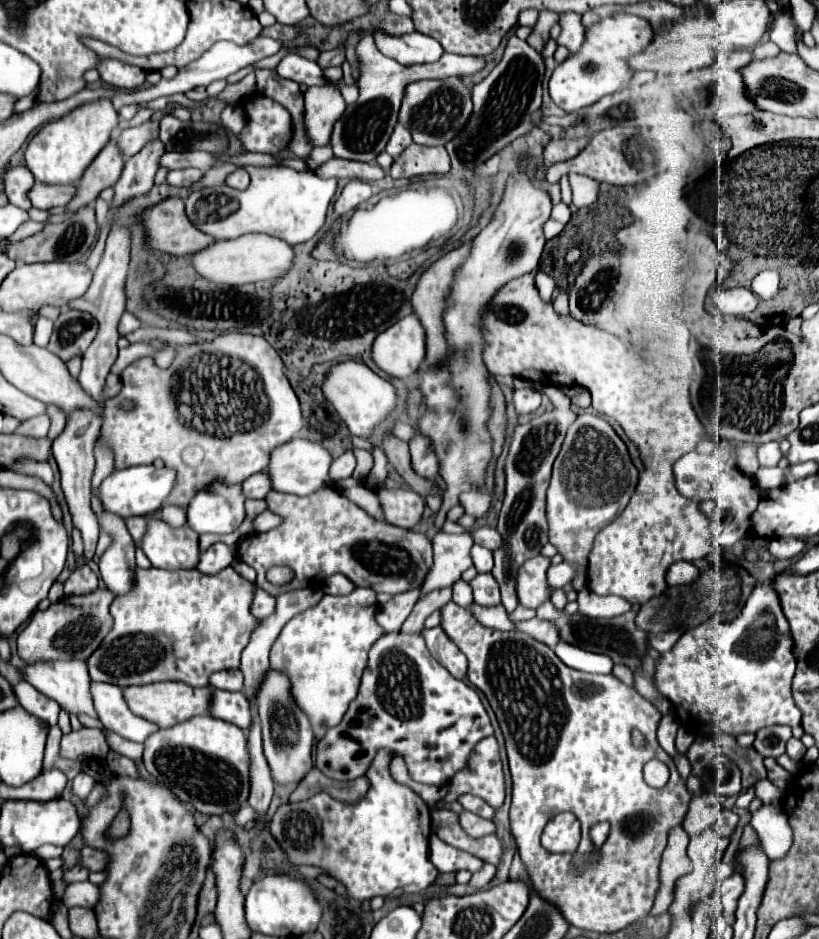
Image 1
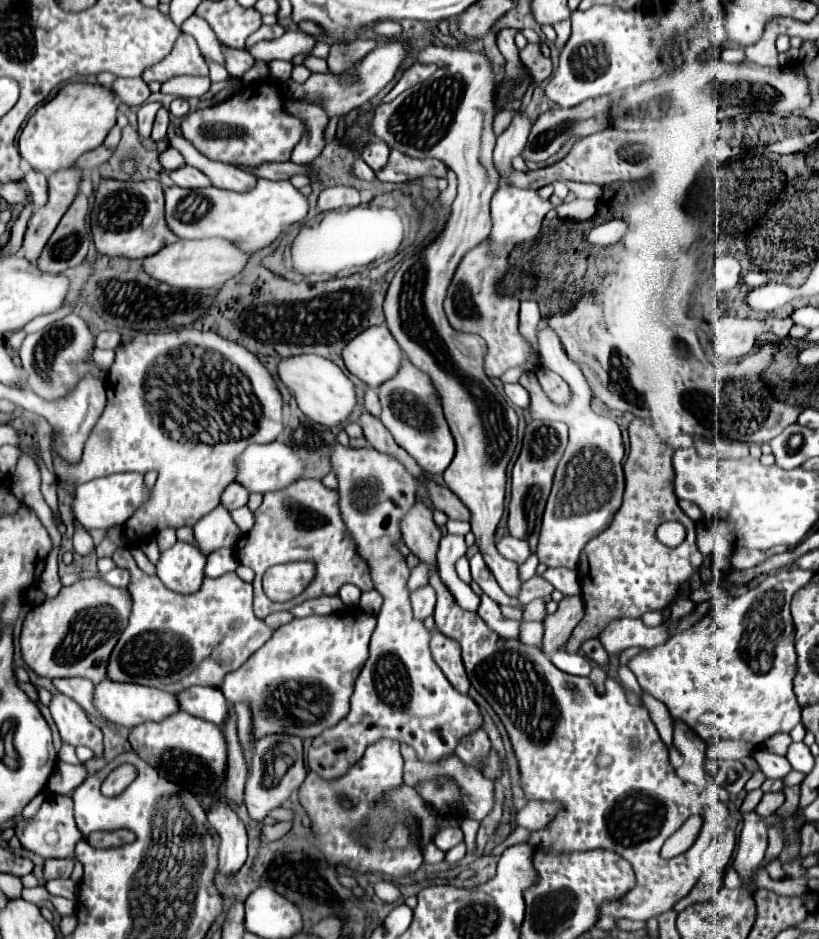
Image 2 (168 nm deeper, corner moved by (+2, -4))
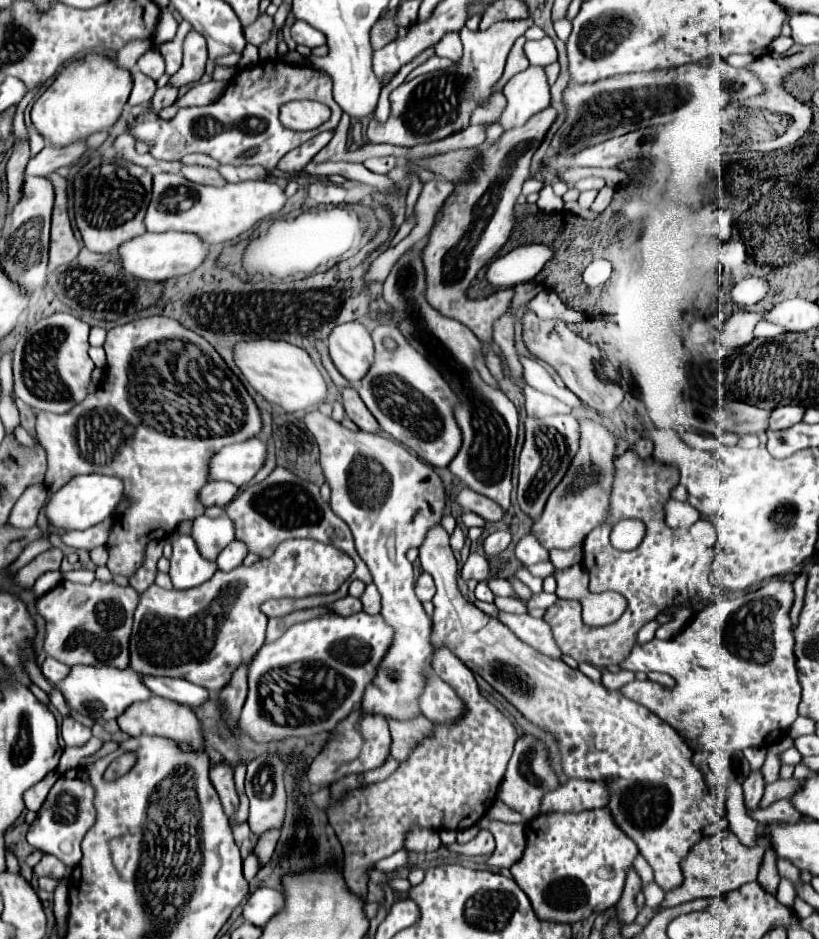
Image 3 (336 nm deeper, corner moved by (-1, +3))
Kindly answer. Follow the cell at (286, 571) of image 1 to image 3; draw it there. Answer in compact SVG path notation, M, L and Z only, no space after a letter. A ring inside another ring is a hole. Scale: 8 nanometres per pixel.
M287 540L281 542L271 558L261 558L251 566L239 566L231 572L217 570L211 580L191 590L163 590L149 586L135 610L135 624L131 634L131 668L137 674L173 676L185 678L193 684L211 682L211 686L223 686L223 678L233 674L235 668L249 660L265 642L267 616L261 612L261 604L271 598L305 598L313 594L335 592L353 574L353 560L337 550L315 540Z

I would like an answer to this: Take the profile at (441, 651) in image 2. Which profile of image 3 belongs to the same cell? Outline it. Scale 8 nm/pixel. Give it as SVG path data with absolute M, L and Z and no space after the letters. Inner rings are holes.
M447 648L437 650L431 668L467 702L467 718L463 722L433 724L433 734L417 742L407 760L399 762L399 768L383 782L351 790L341 800L331 800L329 788L313 794L315 804L327 810L327 818L343 846L345 882L357 894L367 894L369 872L375 870L379 860L403 848L411 826L433 830L475 826L495 802L513 744L519 738L513 722L479 694L473 672L455 654Z

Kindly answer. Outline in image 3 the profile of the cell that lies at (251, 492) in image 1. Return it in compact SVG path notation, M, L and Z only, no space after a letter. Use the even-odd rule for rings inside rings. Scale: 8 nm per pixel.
M207 482L203 490L199 490L199 500L203 506L227 506L237 494L237 486L231 482Z

